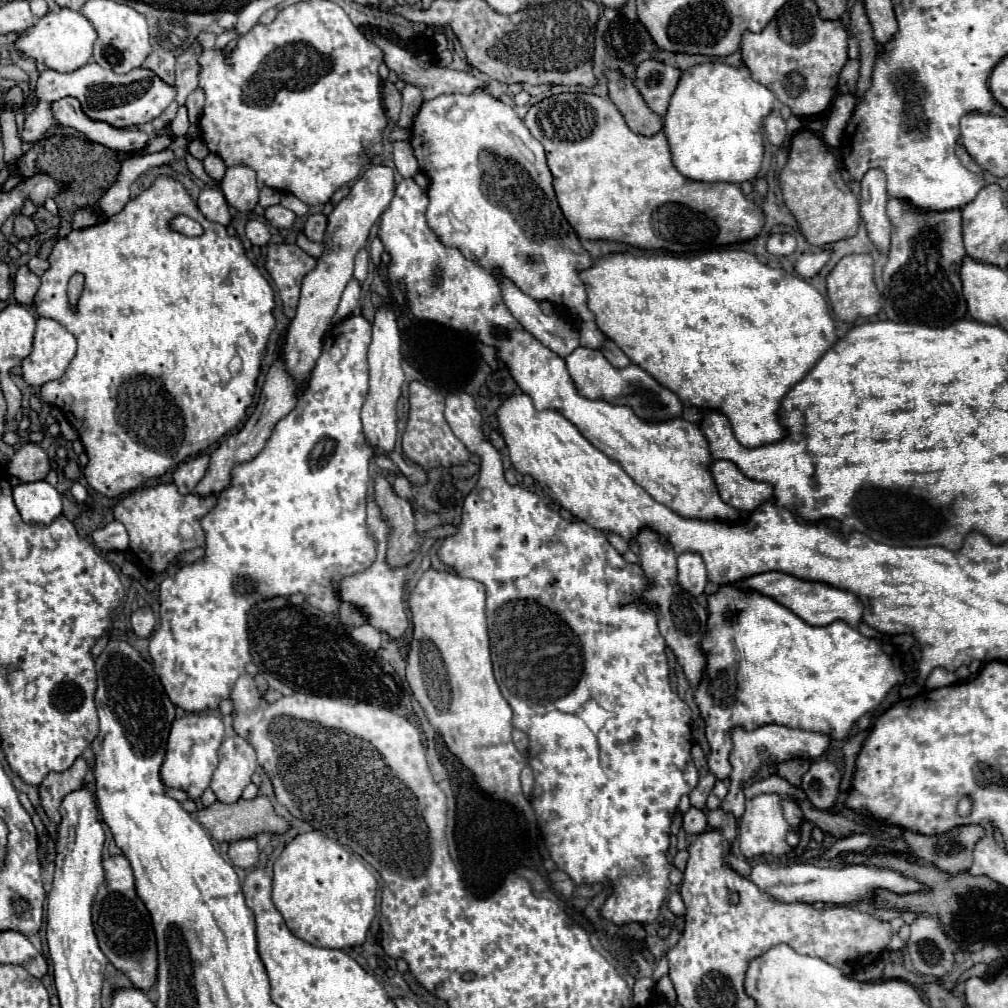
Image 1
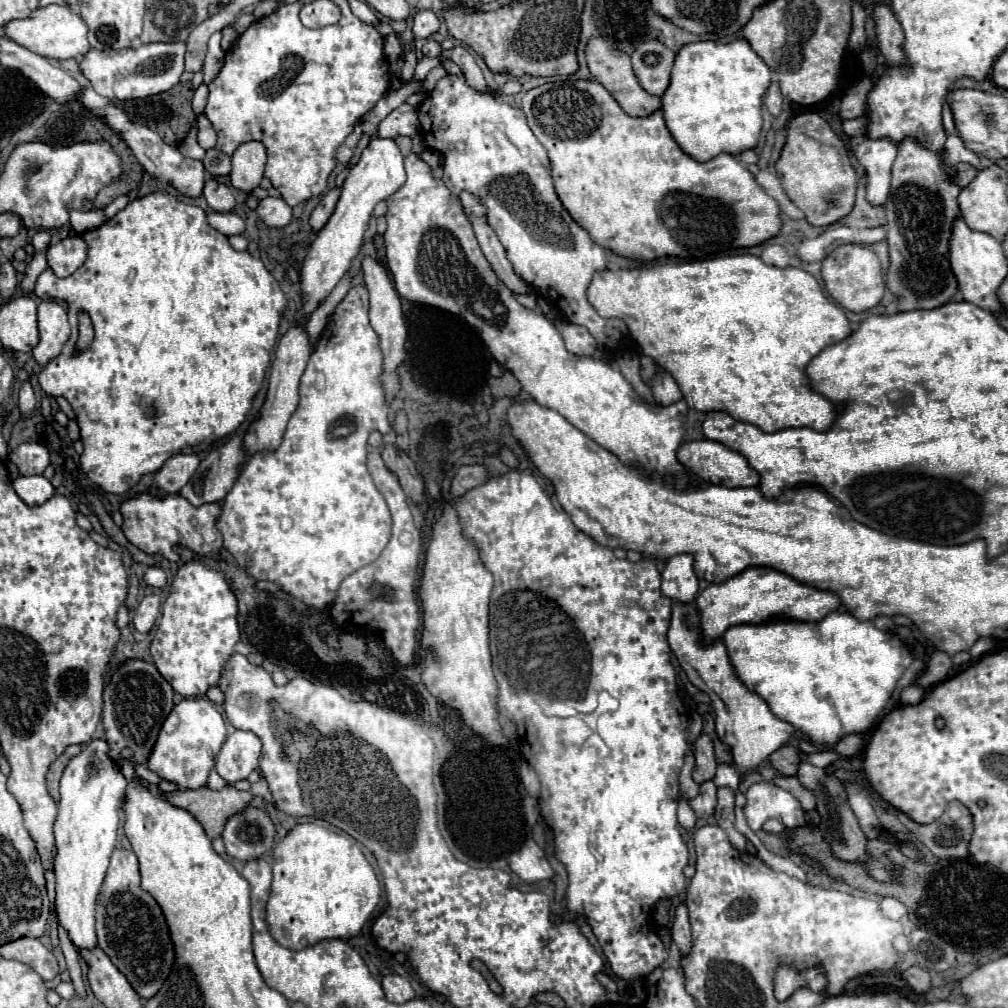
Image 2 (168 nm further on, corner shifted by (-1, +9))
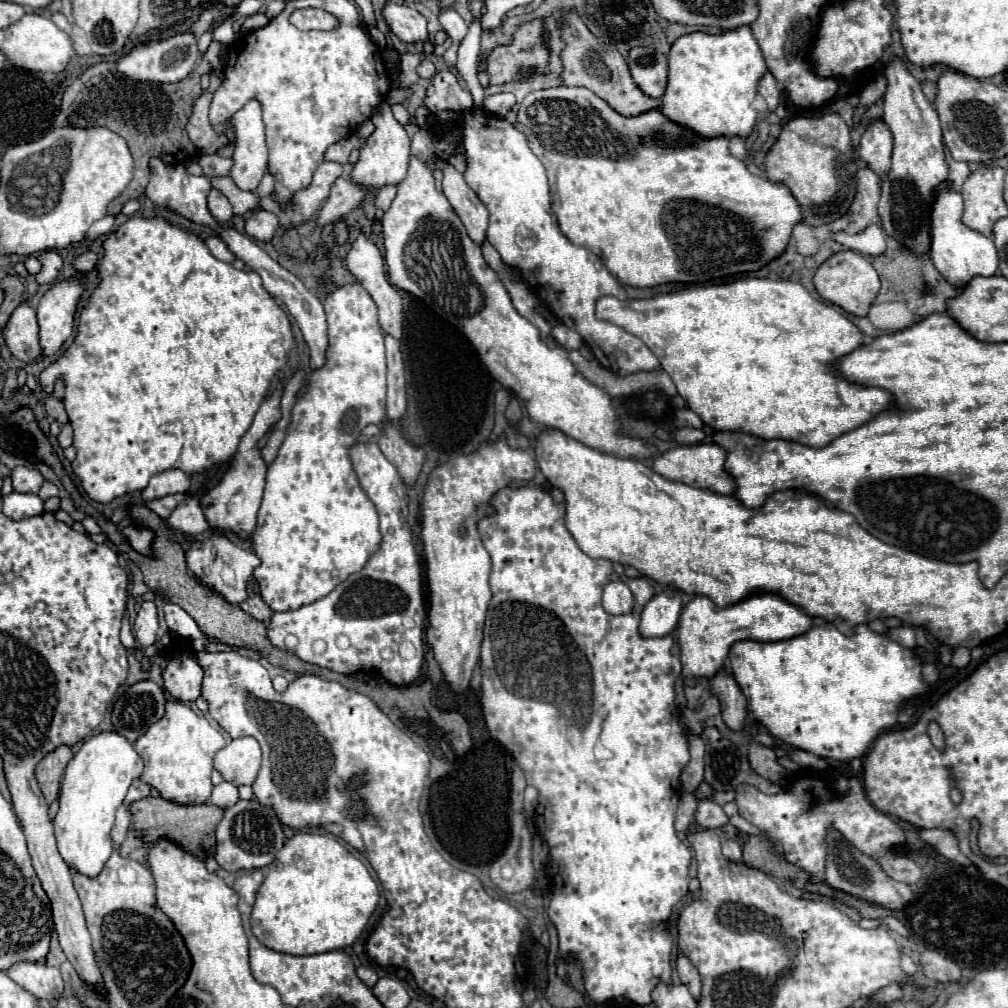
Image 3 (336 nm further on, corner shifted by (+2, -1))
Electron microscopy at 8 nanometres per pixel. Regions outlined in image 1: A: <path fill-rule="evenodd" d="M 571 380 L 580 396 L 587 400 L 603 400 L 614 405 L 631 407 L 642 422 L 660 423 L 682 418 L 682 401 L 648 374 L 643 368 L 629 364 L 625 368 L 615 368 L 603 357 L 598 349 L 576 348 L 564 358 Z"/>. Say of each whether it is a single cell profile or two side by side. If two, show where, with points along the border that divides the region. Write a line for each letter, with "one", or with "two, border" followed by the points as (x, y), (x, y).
A: one

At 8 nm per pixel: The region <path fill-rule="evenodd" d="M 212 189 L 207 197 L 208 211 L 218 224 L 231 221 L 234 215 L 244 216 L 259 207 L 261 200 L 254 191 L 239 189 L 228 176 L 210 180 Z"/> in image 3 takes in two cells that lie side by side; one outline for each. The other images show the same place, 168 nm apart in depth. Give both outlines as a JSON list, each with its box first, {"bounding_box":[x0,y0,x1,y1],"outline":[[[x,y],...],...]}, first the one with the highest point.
[{"bounding_box":[210,177,261,216],"outline":[[[220,177],[210,181],[212,182],[212,188],[218,189],[218,191],[228,197],[234,215],[244,216],[257,207],[261,208],[261,200],[257,194],[254,191],[239,189],[230,177]]]},{"bounding_box":[207,188,234,224],"outline":[[[212,188],[207,197],[208,211],[218,224],[231,221],[234,211],[228,197],[218,189]]]}]

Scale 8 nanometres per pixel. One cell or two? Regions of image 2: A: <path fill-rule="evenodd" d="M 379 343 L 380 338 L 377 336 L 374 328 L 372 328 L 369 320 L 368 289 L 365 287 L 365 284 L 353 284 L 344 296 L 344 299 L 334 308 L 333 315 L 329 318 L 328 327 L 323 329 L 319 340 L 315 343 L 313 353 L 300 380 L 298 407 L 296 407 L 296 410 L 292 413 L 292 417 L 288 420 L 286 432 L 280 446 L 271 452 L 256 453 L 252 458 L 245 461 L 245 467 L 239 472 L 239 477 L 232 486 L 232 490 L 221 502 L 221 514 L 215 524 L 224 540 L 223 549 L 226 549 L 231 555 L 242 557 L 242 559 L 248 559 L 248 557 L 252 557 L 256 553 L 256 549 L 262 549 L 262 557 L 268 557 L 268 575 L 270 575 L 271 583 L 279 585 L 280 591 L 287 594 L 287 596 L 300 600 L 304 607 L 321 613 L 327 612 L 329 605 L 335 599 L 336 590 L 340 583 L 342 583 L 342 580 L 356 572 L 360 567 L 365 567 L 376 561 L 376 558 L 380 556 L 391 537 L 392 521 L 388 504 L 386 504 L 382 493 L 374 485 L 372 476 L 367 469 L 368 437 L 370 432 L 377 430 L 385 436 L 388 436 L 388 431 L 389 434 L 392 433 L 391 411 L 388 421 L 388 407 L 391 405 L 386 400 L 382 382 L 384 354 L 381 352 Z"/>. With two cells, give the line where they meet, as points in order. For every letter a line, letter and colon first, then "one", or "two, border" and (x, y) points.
A: one

